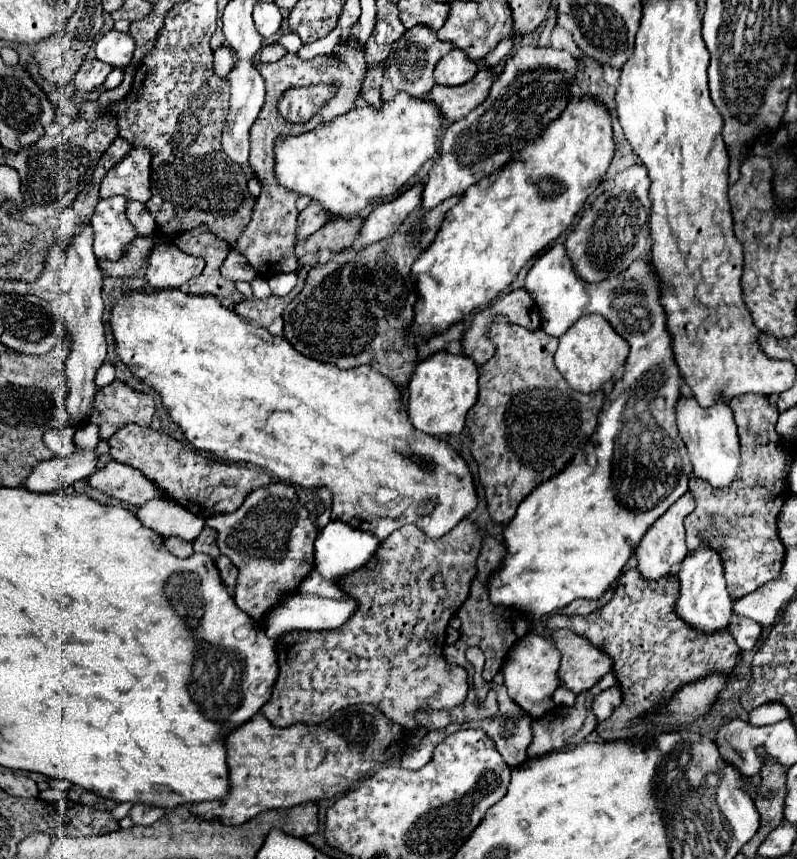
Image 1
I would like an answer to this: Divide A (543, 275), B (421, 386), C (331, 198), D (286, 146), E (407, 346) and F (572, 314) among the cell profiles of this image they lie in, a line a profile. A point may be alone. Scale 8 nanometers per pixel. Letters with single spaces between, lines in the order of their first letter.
A F
B
C D
E

